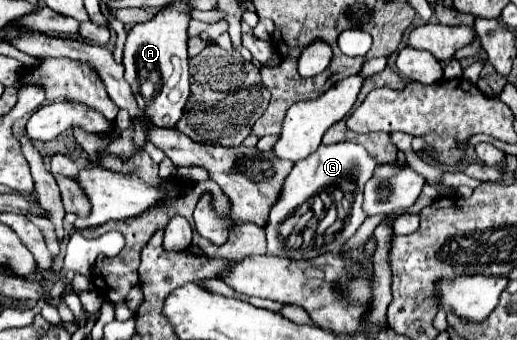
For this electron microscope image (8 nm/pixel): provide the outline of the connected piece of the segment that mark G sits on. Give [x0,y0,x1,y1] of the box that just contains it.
[265,142,381,258]

